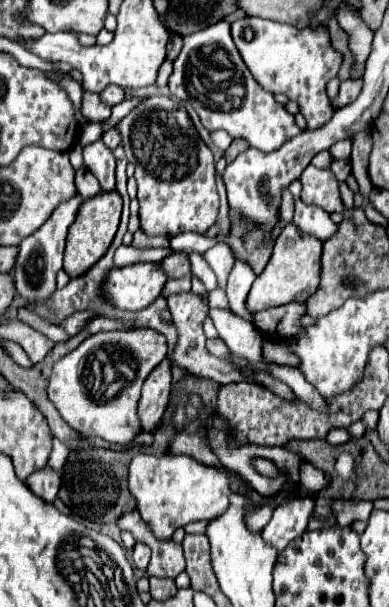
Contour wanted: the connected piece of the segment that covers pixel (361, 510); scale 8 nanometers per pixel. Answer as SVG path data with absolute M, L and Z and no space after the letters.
M335 499L331 503L331 509L335 513L335 519L341 527L351 525L353 521L367 521L371 515L371 501L341 501Z

